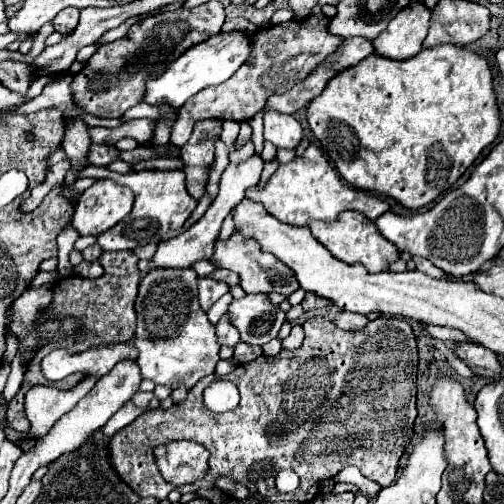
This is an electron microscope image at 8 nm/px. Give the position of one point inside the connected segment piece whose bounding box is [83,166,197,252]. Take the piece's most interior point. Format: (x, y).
(162, 203)

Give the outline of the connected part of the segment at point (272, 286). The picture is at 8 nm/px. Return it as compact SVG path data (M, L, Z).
M233 230L229 240L217 238L215 250L213 250L213 256L211 256L211 264L215 264L217 268L233 270L235 274L239 274L239 286L245 292L263 292L263 294L281 292L281 294L289 296L291 292L295 292L299 288L299 282L291 274L289 266L279 262L273 254L259 250L259 242L251 242L251 238L243 238L237 230Z

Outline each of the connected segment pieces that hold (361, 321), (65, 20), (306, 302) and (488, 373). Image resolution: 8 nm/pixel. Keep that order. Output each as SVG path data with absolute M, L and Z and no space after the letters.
M339 312L337 318L333 320L335 326L339 326L341 330L361 330L367 324L367 316L363 314L347 314L347 312Z
M65 8L65 10L61 10L61 12L55 16L53 24L55 24L55 30L57 30L57 32L61 32L61 34L67 36L67 34L71 34L71 32L75 30L77 20L79 20L79 10L77 10L77 8Z
M305 294L303 302L301 302L301 306L303 306L305 312L309 312L309 310L313 310L313 308L325 308L327 304L331 304L331 302L327 302L325 298L319 298L317 294Z
M455 344L455 354L479 376L495 378L503 372L503 364L497 360L497 354L479 344Z

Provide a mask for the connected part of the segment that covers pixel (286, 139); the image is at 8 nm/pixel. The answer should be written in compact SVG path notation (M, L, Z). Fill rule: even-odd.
M267 110L263 114L265 122L265 140L273 142L277 148L297 148L303 138L301 124L289 116L275 110Z

